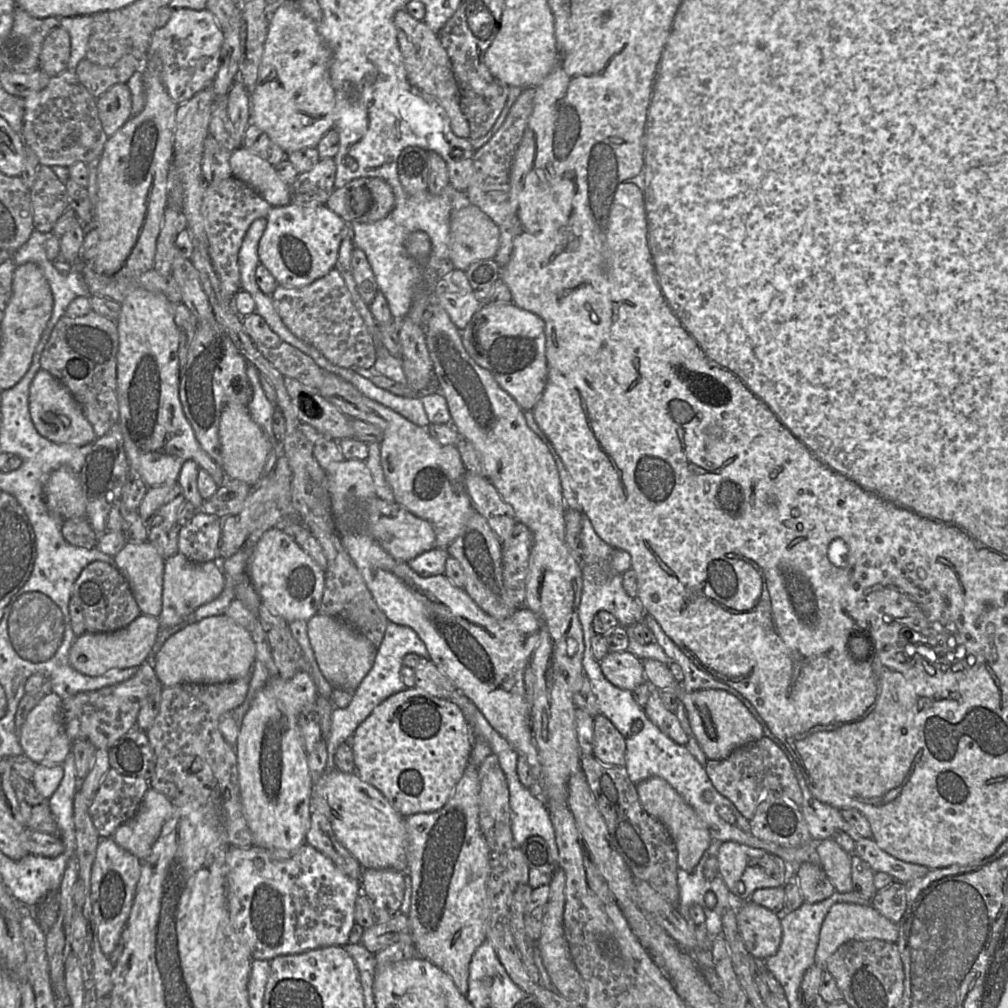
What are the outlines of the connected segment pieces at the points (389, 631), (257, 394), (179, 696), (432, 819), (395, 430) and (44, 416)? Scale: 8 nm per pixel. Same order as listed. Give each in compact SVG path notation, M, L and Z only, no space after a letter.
M388 622L383 640L377 649L373 665L368 674L361 681L354 692L350 704L342 709L334 709L332 712L332 724L327 743L326 772L336 770L334 762L338 747L350 741L358 726L373 712L373 710L388 697L406 689L401 680L400 670L403 666L402 659L408 653L415 653L423 659L429 658L425 644L410 627Z
M247 364L247 376L253 388L253 395L248 404L248 409L253 421L260 426L272 442L275 436L272 430L273 413L275 407L266 397L259 380L259 371L251 364Z
M249 671L245 676L226 683L209 685L187 683L163 687L160 711L152 726L145 732L156 755L155 773L150 779L150 787L163 793L170 800L189 799L229 846L240 848L250 848L255 846L255 843L241 802L235 747L222 736L219 720L222 714L244 702L251 676L252 671Z
M470 763L447 803L438 811L405 817L407 872L412 880L410 910L411 937L416 954L447 973L459 992L468 992L469 964L475 950L486 940L489 915L486 882L489 851L479 825L480 782L478 768Z
M325 372L318 392L350 419L359 419L382 429L380 460L394 501L428 521L435 533L435 548L446 548L463 531L475 512L466 490L466 469L457 447L440 444L425 428L366 397L354 385L334 373Z
M41 368L30 387L29 409L38 432L59 444L82 446L97 439L92 425L85 417L80 404L69 389L51 373Z

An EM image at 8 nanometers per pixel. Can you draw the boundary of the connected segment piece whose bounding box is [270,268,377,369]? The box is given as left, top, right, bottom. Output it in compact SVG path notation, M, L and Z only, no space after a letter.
M336 268L303 287L290 288L278 284L270 296L286 327L296 337L317 348L332 364L348 369L373 367L376 345Z

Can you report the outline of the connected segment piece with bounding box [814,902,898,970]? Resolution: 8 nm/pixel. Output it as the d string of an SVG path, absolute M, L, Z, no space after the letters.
M845 902L835 903L831 906L821 926L814 964L826 970L828 958L839 948L839 946L850 940L878 939L895 943L897 938L897 924L881 915L871 905L863 906Z

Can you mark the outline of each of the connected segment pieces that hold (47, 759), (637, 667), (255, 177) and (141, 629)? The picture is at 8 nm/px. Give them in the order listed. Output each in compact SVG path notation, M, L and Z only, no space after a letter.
M49 693L28 713L18 730L18 742L23 754L36 764L61 765L72 749L72 741L66 734L63 712L63 700L55 693Z
M628 650L608 652L599 663L605 678L624 690L632 692L646 681L642 661Z
M243 146L231 153L230 168L232 176L256 190L272 207L290 204L290 185L277 175L274 166Z
M140 614L126 627L111 633L84 633L75 638L69 651L69 664L87 676L101 676L110 670L138 667L150 659L160 631L156 617Z

